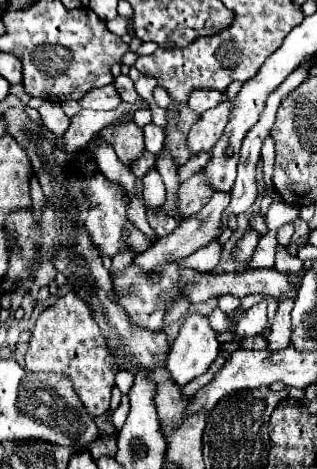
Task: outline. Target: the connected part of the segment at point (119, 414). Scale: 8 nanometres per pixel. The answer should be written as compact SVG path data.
M122 395L121 406L113 412L113 424L117 428L117 432L123 428L123 422L125 422L125 416L129 412L129 395Z

